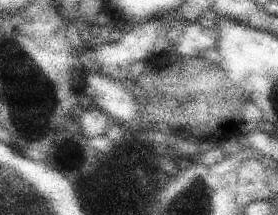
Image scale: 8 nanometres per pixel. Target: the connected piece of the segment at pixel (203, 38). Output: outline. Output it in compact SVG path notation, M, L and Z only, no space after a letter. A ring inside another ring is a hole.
M192 22L192 24L184 26L180 40L174 44L174 50L176 50L174 54L182 56L182 58L202 56L200 52L216 48L216 38L218 38L216 28L206 30L206 28L202 28L200 22Z

